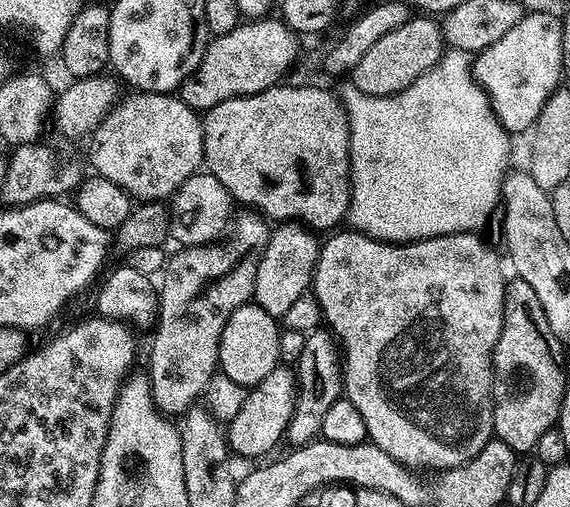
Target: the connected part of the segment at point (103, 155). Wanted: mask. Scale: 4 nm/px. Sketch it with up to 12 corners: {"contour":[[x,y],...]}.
{"contour":[[138,90],[90,133],[92,169],[163,202],[204,167],[203,121]]}

